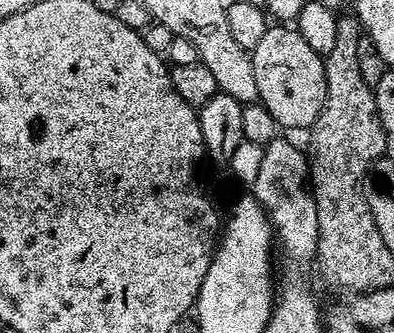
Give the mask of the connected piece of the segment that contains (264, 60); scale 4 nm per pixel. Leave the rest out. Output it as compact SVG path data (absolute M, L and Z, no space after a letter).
M286 24L271 25L264 32L260 44L250 51L252 72L256 72L256 88L258 101L268 112L272 112L272 120L278 122L279 127L290 130L309 131L314 121L320 116L326 99L326 64L323 55L312 52L312 47L304 41L304 36L298 34L297 29Z

